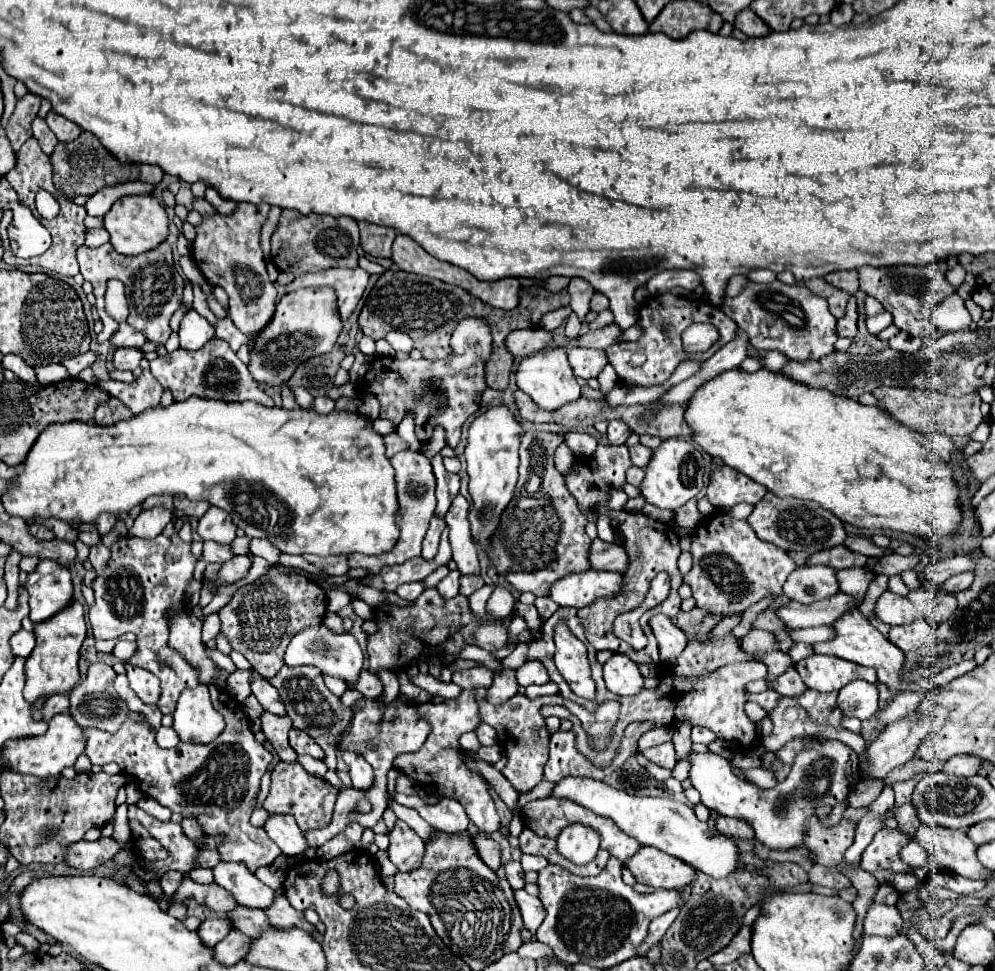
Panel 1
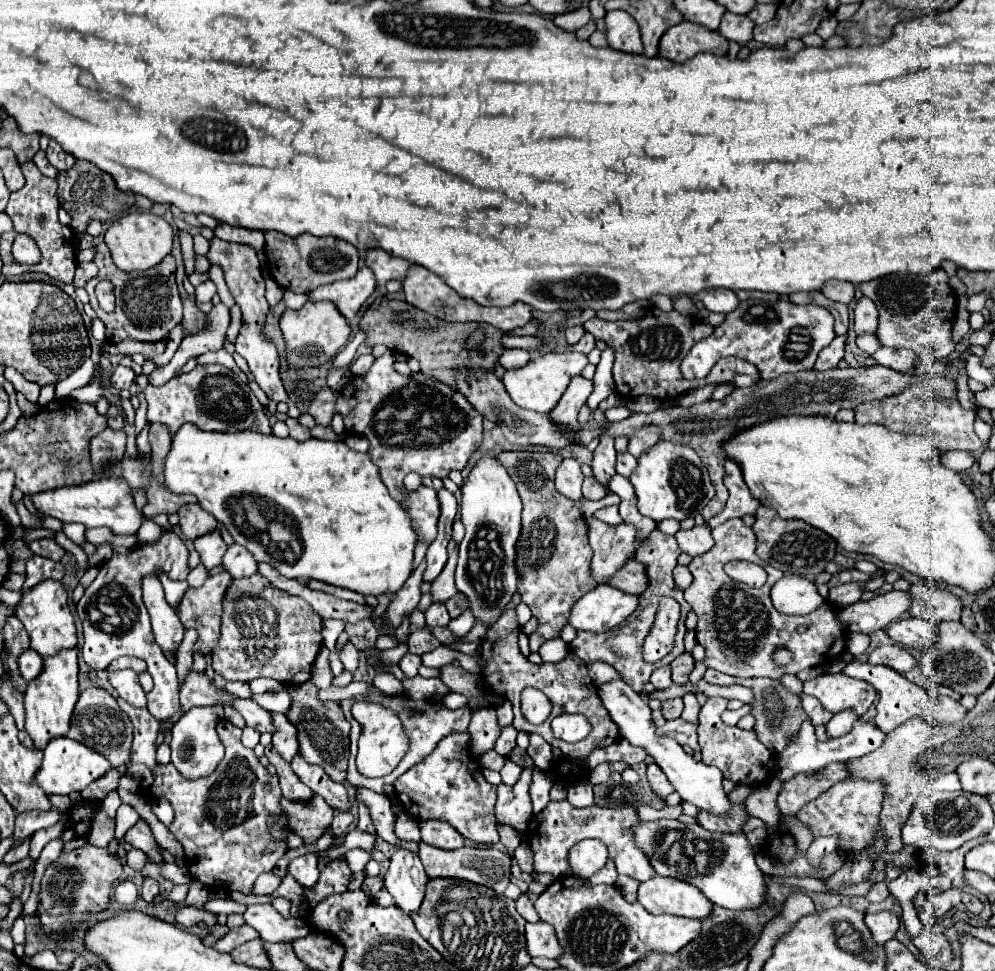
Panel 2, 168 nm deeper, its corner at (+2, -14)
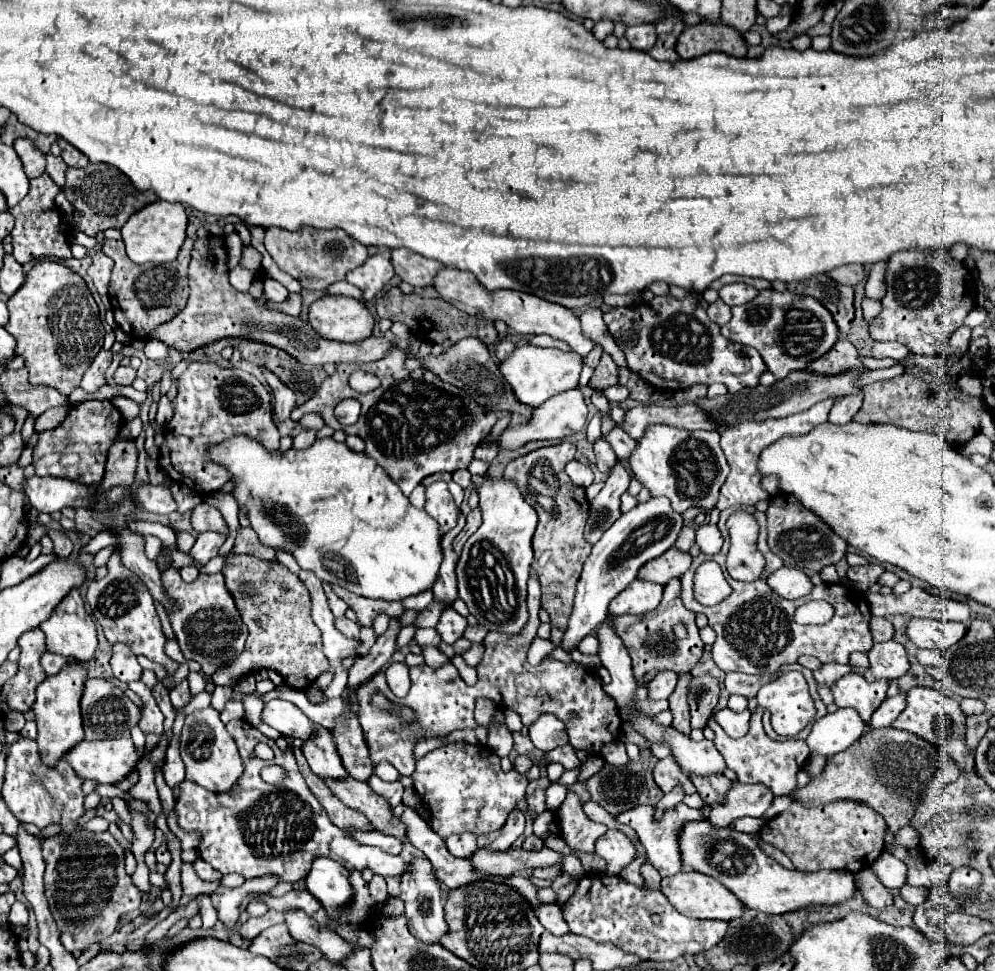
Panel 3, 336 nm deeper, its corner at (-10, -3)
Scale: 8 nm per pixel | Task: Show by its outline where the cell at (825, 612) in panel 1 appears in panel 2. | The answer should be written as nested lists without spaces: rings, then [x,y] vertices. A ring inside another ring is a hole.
[[[891,590],[889,594],[877,596],[869,602],[855,602],[839,610],[839,620],[849,632],[871,634],[875,630],[887,628],[893,620],[899,620],[903,612],[907,612],[911,598],[909,592]]]

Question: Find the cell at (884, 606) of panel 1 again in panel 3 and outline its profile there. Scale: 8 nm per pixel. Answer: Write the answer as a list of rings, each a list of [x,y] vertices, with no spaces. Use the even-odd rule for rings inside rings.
[[[911,617],[907,623],[907,637],[917,647],[927,649],[949,649],[949,645],[955,645],[963,635],[967,627],[961,623],[951,621],[937,621],[937,619],[921,619]]]

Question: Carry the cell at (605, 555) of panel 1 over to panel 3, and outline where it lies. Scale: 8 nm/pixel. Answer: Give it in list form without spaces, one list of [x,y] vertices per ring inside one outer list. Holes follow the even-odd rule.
[[[671,547],[661,557],[647,561],[637,577],[643,581],[651,581],[665,586],[672,578],[681,577],[691,565],[691,555],[683,553],[676,547]]]

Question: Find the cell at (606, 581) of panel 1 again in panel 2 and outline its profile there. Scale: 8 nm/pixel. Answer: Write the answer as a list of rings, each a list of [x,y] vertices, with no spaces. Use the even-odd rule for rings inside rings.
[[[597,586],[573,604],[569,624],[575,630],[609,632],[627,620],[639,604],[639,596],[619,592],[613,586]]]

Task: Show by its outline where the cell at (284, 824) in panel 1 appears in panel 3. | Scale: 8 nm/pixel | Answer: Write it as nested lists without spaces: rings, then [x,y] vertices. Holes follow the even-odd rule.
[[[329,857],[313,861],[309,875],[305,877],[307,889],[321,901],[331,921],[337,921],[337,909],[349,903],[353,889],[349,883],[349,871]]]

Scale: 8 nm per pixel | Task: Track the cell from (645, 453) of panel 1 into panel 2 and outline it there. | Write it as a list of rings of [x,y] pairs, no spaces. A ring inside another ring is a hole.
[[[619,452],[617,454],[617,466],[615,466],[617,474],[629,478],[631,472],[635,470],[635,466],[637,466],[637,458],[635,456],[631,456],[629,452]]]

